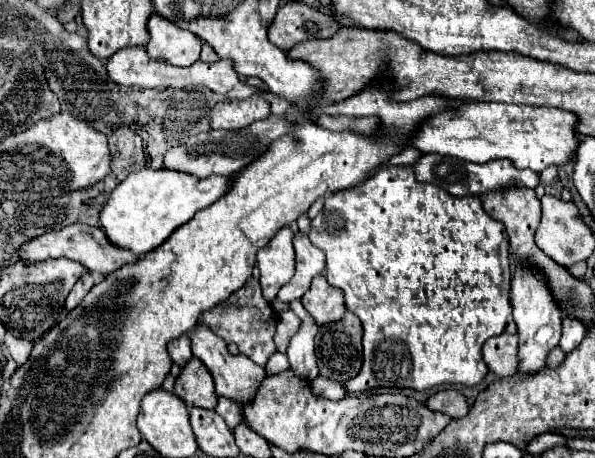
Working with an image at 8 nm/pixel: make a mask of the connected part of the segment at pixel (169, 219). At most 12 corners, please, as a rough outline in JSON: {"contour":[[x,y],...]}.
{"contour":[[138,170],[100,212],[136,258],[158,248],[232,176]]}

